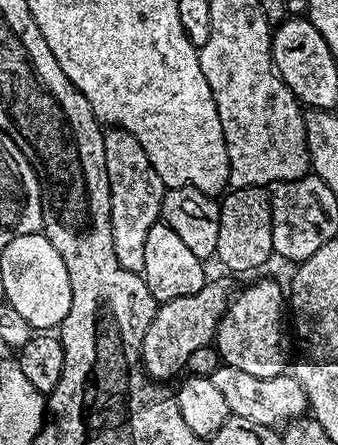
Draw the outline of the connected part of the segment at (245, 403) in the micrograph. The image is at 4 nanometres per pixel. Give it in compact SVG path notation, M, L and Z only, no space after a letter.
M223 363L212 376L214 388L226 399L229 414L242 419L254 419L254 423L262 423L273 427L284 427L303 417L309 412L306 391L296 382L295 376L259 377L247 371L238 371L238 367L230 367Z

